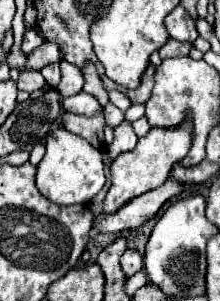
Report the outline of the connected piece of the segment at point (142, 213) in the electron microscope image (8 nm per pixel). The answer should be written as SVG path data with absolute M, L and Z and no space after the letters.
M166 180L160 188L146 192L138 198L132 198L130 202L126 202L126 206L122 206L122 210L116 210L114 214L106 214L100 212L94 218L94 228L100 234L120 234L124 230L130 228L140 228L144 222L148 222L150 218L156 216L156 212L160 210L160 206L174 198L176 194L180 194L180 182L176 180Z

